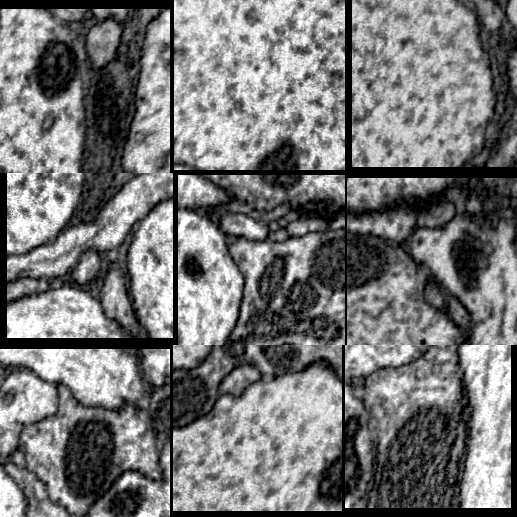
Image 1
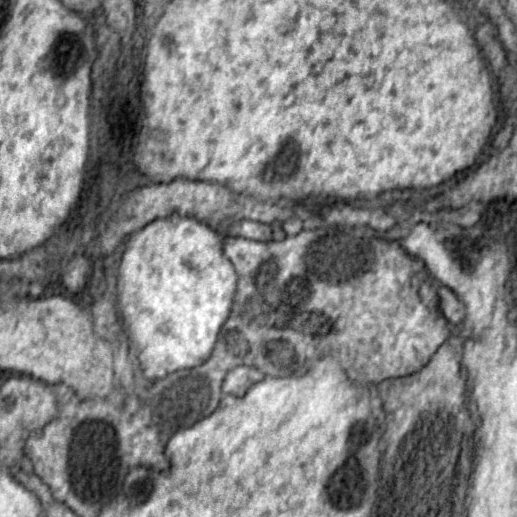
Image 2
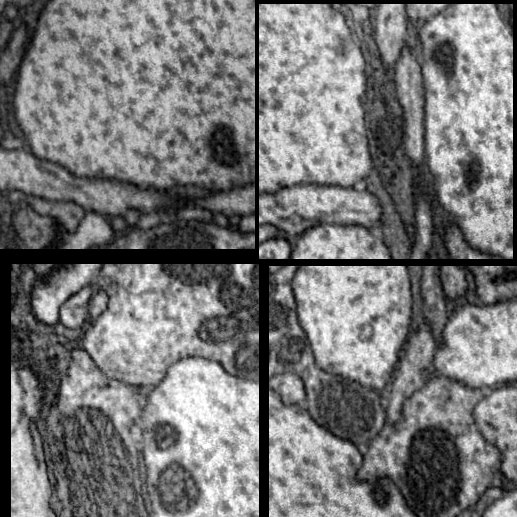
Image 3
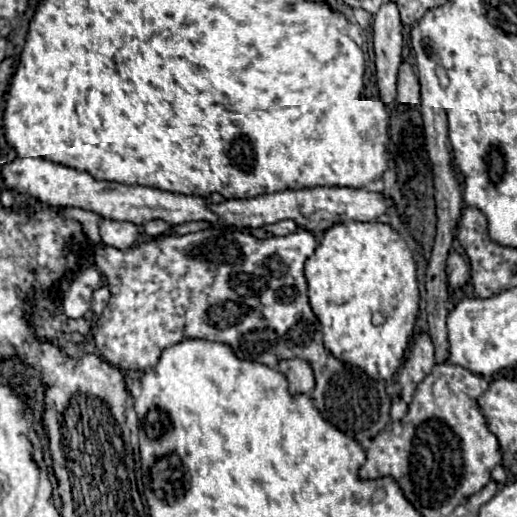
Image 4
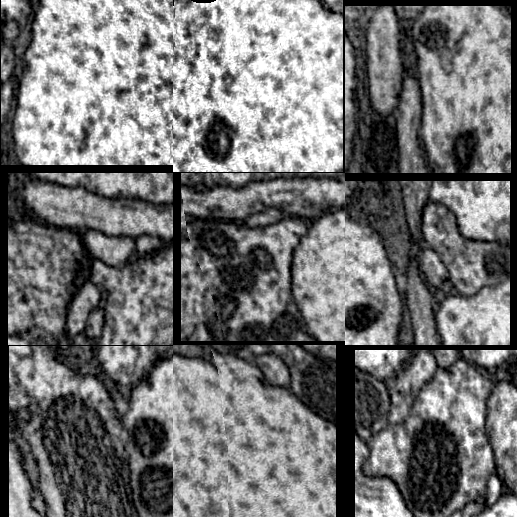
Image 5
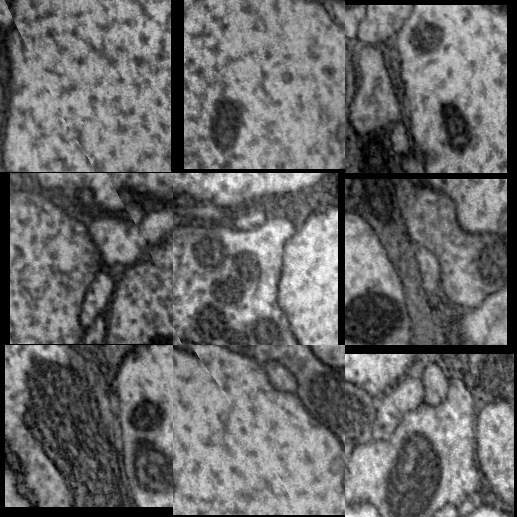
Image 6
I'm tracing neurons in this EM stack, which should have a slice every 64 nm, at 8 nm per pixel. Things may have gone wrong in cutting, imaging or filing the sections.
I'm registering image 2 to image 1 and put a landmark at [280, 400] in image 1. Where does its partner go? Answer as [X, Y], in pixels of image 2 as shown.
[284, 403]

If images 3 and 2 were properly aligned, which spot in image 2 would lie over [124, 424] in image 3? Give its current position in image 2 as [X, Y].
[403, 419]

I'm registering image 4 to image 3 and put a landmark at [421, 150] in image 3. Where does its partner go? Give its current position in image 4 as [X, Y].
[444, 149]

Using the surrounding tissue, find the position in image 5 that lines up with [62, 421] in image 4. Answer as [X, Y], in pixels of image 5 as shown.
[55, 432]

